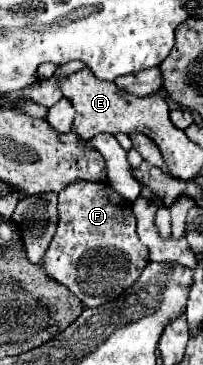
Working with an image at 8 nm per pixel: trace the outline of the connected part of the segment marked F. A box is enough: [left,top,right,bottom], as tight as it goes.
[43,181,149,307]

